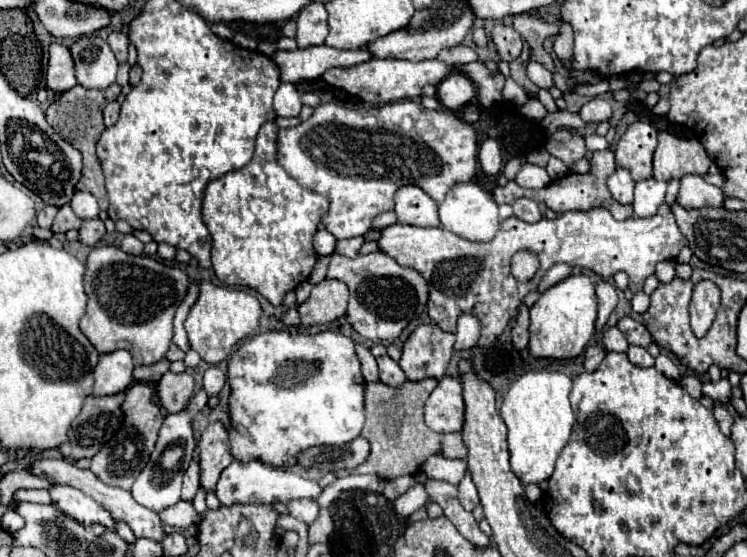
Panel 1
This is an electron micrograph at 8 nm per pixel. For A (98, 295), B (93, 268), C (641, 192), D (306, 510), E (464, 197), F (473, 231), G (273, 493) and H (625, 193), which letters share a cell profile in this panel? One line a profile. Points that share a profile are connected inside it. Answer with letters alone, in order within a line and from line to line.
A B
C
D
E F
G
H

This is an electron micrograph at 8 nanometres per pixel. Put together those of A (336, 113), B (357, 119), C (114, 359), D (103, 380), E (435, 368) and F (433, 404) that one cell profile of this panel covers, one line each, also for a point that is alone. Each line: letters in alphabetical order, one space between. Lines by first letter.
A B
C D
E
F

